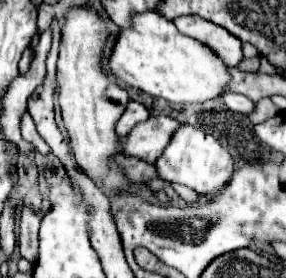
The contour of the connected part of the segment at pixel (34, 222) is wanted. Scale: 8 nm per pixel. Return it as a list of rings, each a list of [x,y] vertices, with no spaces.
[[[20,208],[20,228],[18,228],[18,244],[22,258],[34,262],[38,256],[38,228],[40,218],[30,208]]]

